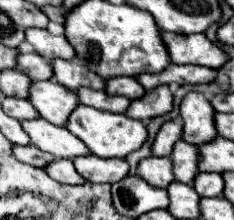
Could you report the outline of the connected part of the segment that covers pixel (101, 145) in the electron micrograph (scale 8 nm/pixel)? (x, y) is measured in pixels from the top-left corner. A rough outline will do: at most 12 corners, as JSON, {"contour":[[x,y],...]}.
{"contour":[[88,105],[66,129],[98,157],[126,157],[148,137],[142,121]]}

